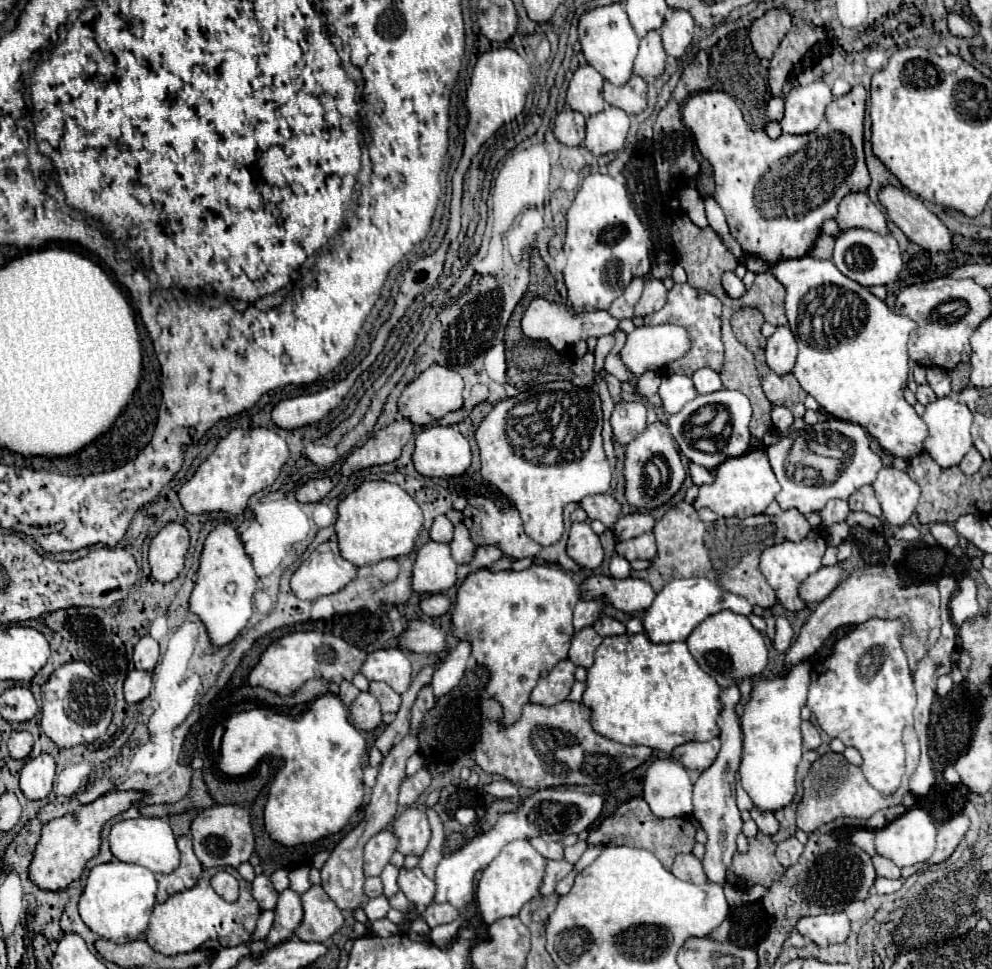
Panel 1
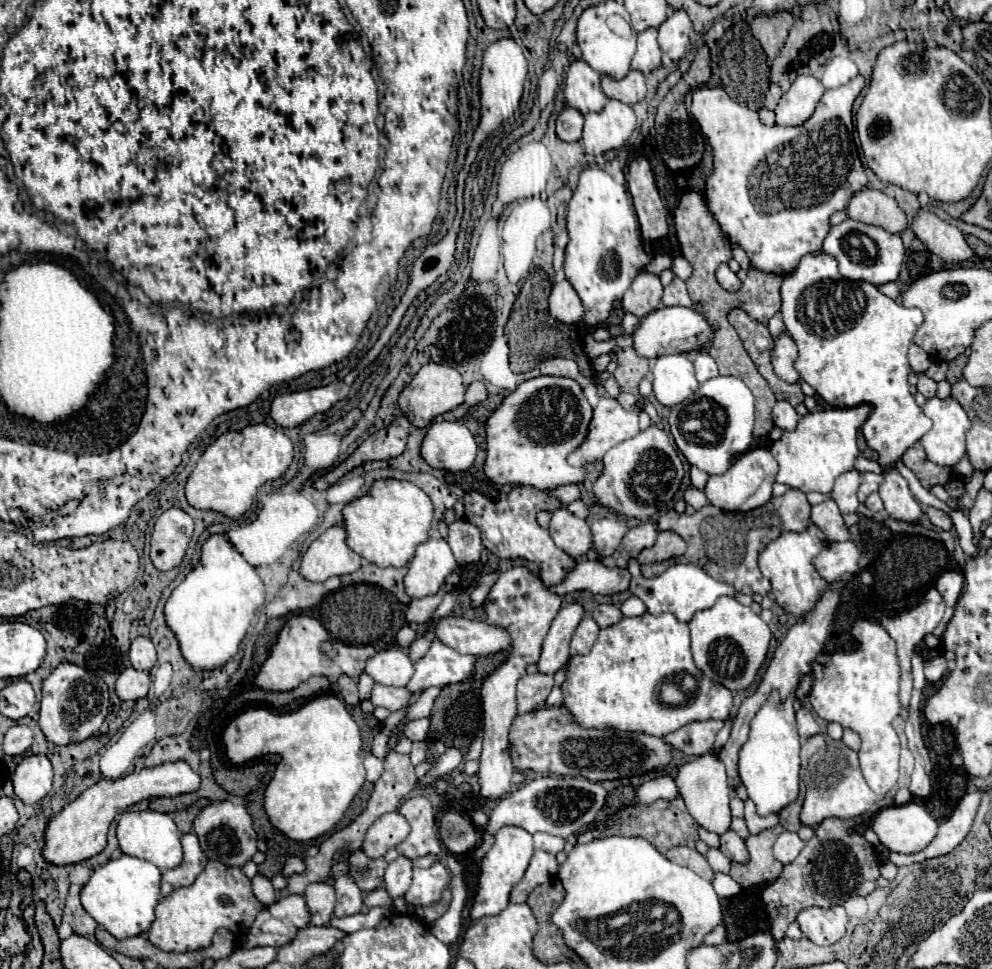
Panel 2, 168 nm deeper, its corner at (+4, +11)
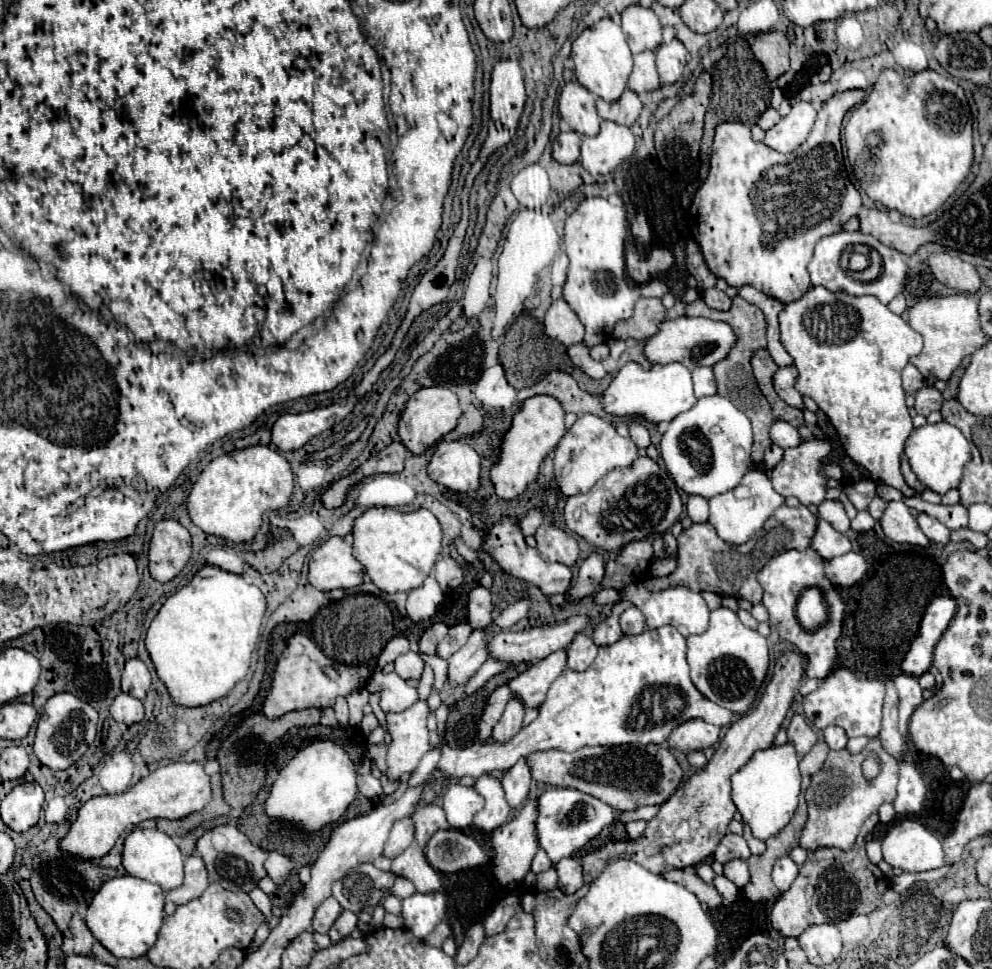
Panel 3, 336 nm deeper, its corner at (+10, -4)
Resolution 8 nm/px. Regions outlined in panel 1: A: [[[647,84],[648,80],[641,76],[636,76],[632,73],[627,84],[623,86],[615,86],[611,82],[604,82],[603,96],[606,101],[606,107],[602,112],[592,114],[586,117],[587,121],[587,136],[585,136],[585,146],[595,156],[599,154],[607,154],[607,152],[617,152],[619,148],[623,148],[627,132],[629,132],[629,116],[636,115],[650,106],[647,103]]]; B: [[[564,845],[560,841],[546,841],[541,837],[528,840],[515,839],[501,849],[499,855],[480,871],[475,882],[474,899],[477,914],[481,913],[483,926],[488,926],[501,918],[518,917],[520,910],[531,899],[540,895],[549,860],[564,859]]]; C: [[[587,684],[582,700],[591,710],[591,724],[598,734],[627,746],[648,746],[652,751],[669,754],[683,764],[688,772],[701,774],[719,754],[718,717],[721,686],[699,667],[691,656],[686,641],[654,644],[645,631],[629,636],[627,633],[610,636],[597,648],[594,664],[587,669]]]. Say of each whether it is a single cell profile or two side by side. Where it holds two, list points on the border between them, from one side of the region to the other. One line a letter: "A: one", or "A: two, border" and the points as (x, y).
A: two, border (606, 105), (610, 104), (620, 107), (628, 114)
B: two, border (527, 841), (537, 851), (547, 860)
C: two, border (717, 737), (712, 737), (706, 741), (687, 741), (681, 743), (669, 754)

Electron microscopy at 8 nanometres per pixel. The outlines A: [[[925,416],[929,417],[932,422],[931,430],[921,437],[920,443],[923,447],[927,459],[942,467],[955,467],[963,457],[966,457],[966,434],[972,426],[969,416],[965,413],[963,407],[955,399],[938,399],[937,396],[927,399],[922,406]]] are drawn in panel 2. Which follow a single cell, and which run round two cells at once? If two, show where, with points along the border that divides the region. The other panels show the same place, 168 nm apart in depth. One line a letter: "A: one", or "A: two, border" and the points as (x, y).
A: one

